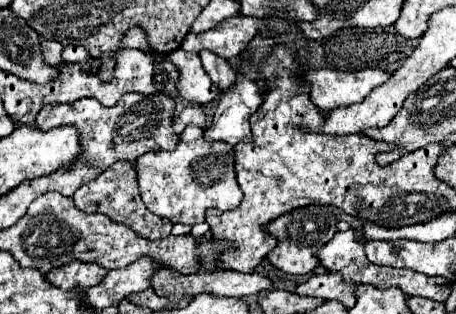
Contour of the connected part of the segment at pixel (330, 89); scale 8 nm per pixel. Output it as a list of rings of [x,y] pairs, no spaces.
[[[365,68],[359,72],[343,70],[309,70],[303,74],[311,82],[311,98],[315,106],[329,112],[339,106],[361,102],[373,88],[389,80],[389,72]]]

